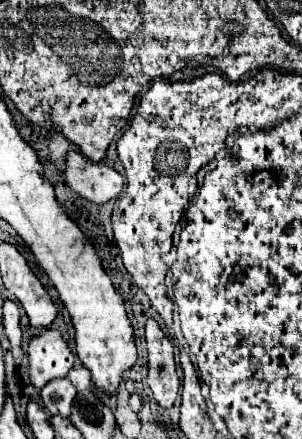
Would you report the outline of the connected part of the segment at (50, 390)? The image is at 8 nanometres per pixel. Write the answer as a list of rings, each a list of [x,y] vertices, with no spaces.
[[[61,378],[61,380],[49,382],[39,392],[39,396],[41,396],[41,402],[43,402],[45,410],[51,416],[61,414],[63,418],[69,418],[71,416],[71,410],[73,410],[75,396],[77,396],[77,388],[67,378]]]

